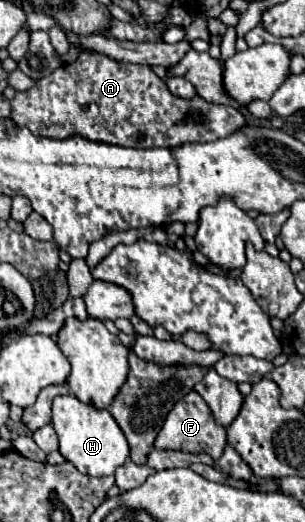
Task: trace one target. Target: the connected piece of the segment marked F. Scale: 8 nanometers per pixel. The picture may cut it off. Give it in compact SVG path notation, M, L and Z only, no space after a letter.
M190 391L182 401L174 405L174 409L168 413L154 447L156 449L178 449L178 451L188 451L188 453L208 453L214 461L222 455L222 449L226 445L226 429L216 425L210 413L210 407L204 403L204 399L196 393Z

